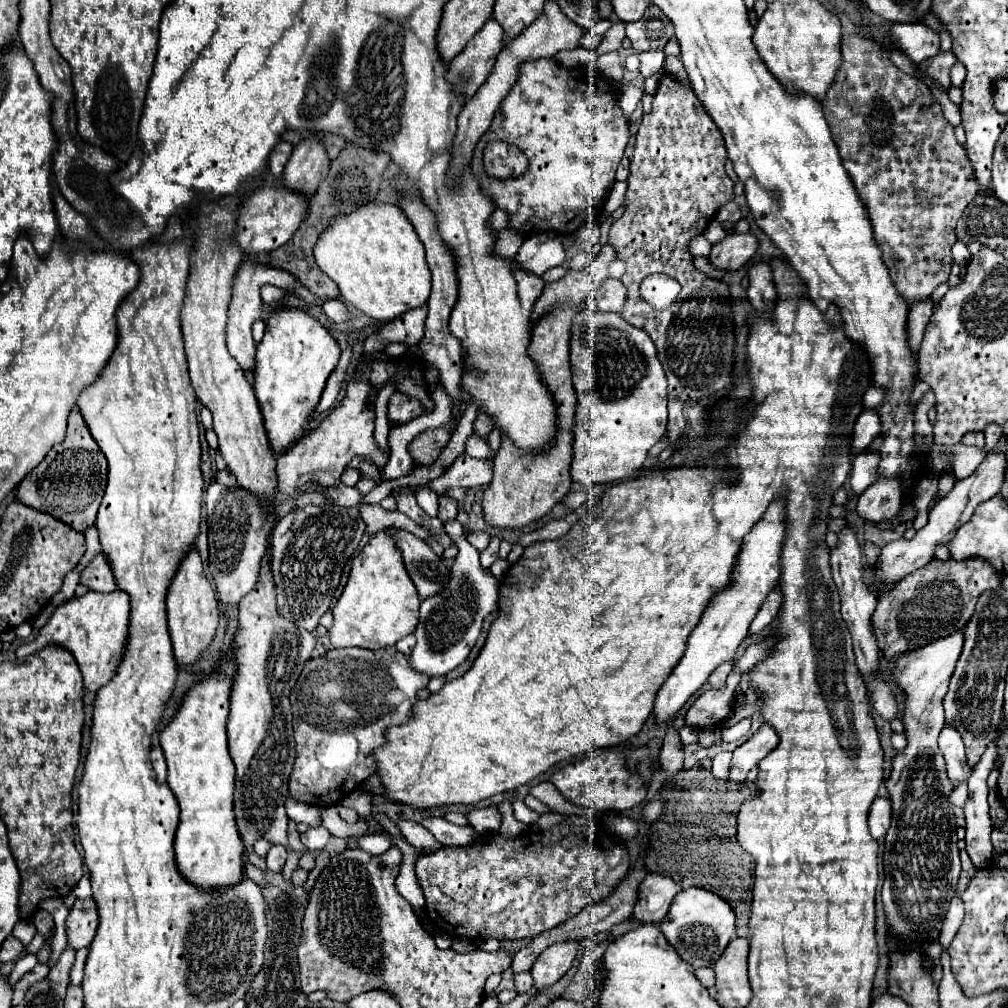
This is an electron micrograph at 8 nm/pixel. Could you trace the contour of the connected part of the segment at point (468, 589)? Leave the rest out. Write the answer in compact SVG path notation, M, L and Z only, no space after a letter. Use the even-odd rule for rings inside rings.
M454 519L444 525L446 533L450 535L452 543L460 549L454 567L452 567L452 579L446 587L446 591L440 591L438 595L424 599L420 605L420 621L416 627L416 647L408 655L410 665L414 671L426 675L428 679L444 677L452 669L456 669L474 647L480 629L482 619L498 607L498 581L492 575L486 575L478 561L478 551L466 541L464 527Z

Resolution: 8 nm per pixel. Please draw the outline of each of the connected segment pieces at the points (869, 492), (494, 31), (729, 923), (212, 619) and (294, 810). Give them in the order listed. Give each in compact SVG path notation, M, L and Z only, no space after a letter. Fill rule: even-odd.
M876 479L860 497L858 497L858 515L882 523L892 521L902 507L902 489L898 479Z
M490 19L470 41L468 45L464 47L462 53L458 53L452 61L450 61L450 67L448 67L448 81L452 83L454 91L456 93L462 93L466 99L470 99L478 89L480 85L486 81L486 77L490 75L492 67L494 67L494 61L498 57L498 53L502 51L504 47L504 29L494 21Z
M696 887L684 889L678 897L674 897L674 903L670 905L666 919L662 919L660 929L670 945L676 949L676 953L694 969L712 967L724 953L728 943L736 937L734 911L730 909L730 905L718 895Z
M192 547L182 557L172 577L172 583L166 595L166 609L168 609L168 631L174 645L174 657L178 663L192 665L212 641L216 625L218 625L218 603L214 597L214 589L204 575L202 559L196 547Z
M292 797L286 801L286 813L288 813L290 819L296 821L296 823L306 823L308 827L320 827L320 825L322 825L320 811L318 811L314 805L296 803Z

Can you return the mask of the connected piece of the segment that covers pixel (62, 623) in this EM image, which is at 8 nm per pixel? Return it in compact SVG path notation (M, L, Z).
M120 589L112 593L88 591L86 595L72 597L70 601L56 607L52 617L38 631L36 641L32 645L18 647L16 657L24 659L26 655L40 651L46 643L60 645L74 655L82 671L86 689L98 691L100 687L104 687L104 683L110 683L110 679L116 673L116 667L124 657L128 645L128 625L130 625L130 597L124 591Z

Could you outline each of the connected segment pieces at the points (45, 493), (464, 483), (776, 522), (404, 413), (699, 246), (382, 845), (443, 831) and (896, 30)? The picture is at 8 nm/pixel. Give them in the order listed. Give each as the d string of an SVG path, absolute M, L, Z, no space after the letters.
M72 409L68 417L66 439L58 447L50 449L46 459L22 479L18 485L18 499L30 507L36 507L38 511L62 519L76 531L84 531L96 521L96 513L106 489L106 475L106 457L94 443L94 437L82 419L82 413L78 409Z
M460 455L440 477L428 481L424 487L434 491L436 495L442 495L454 487L462 487L462 489L482 487L488 485L490 479L492 479L492 463L488 463L486 459Z
M774 501L762 521L758 521L758 527L754 527L746 537L742 551L738 555L738 565L732 575L732 583L726 591L718 593L710 607L704 611L700 623L694 627L694 631L688 637L688 647L684 657L678 661L666 683L660 687L658 697L654 699L654 723L666 725L672 723L678 711L684 707L684 703L702 687L708 683L712 671L720 667L726 661L732 661L736 657L738 645L748 635L748 627L752 619L756 617L758 609L762 607L766 595L772 591L772 587L778 583L778 569L780 569L780 549L784 539L784 509L780 501Z
M394 393L388 403L388 419L392 423L408 423L414 417L422 415L422 405L418 399L408 399L402 393Z
M696 235L696 237L692 237L690 243L688 243L688 251L690 251L692 255L702 255L702 257L706 257L706 255L710 253L710 249L712 249L712 243L708 243L704 235Z
M366 835L366 837L348 837L348 839L344 839L346 843L348 841L356 841L364 851L370 851L370 853L376 853L376 855L382 855L388 847L390 847L390 843L388 843L388 839L384 839L384 837L380 837L380 835Z
M426 817L422 821L422 827L428 829L442 845L466 845L466 843L472 843L478 835L472 827L454 825L442 817Z
M892 23L892 43L914 63L922 63L940 51L940 37L922 23Z

